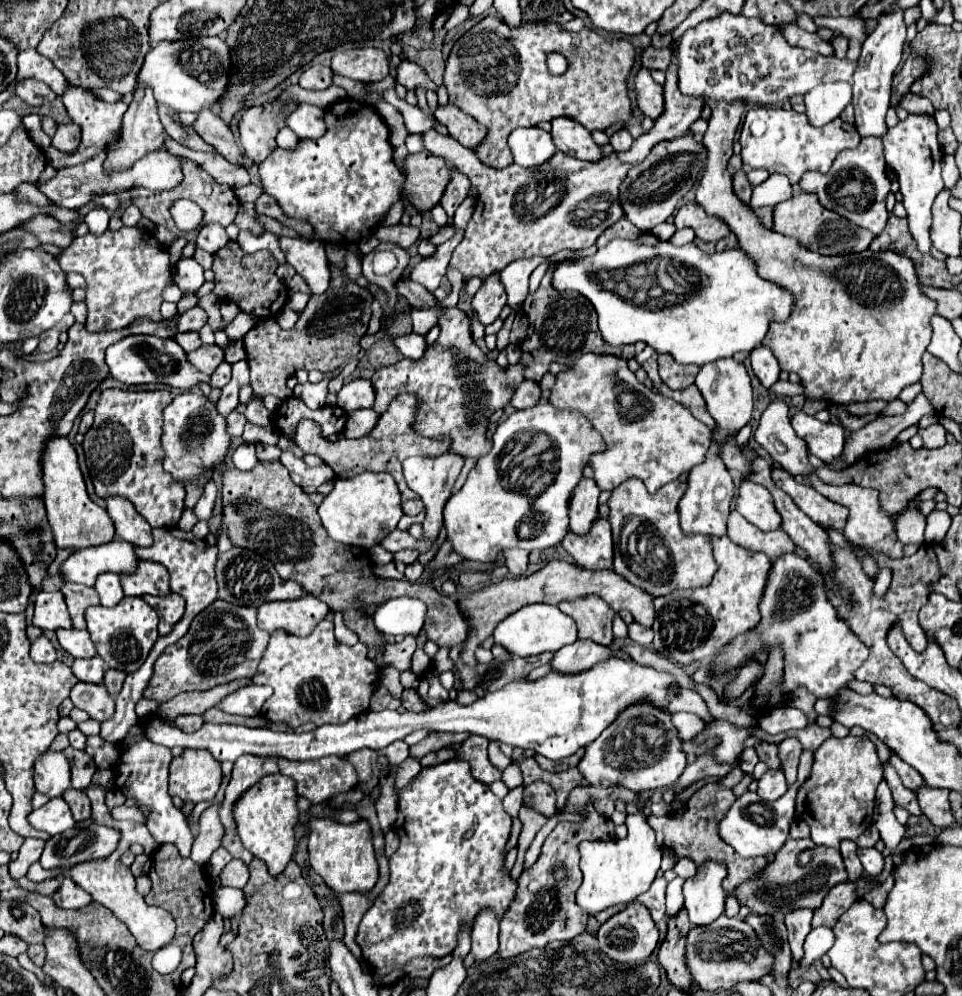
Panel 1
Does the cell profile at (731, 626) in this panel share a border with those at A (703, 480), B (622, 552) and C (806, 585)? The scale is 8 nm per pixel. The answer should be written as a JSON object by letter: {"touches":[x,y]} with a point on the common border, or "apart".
{"A":{"touches":[717,536]},"B":{"touches":[696,586]},"C":{"touches":[755,624]}}

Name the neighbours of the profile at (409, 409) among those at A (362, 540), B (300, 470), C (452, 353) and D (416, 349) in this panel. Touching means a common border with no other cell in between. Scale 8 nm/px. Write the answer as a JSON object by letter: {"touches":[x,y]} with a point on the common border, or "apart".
{"A":{"touches":[384,472]},"B":{"touches":[332,470]},"C":{"touches":[414,419]},"D":"apart"}

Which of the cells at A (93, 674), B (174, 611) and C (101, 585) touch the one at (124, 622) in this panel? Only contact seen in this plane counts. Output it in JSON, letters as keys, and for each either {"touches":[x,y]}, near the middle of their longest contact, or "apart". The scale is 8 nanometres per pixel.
{"A":{"touches":[102,658]},"B":{"touches":[155,611]},"C":{"touches":[111,606]}}

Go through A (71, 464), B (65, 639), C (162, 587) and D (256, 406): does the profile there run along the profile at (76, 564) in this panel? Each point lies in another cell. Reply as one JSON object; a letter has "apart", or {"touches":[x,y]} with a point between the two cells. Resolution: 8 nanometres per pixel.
{"A":{"touches":[95,545]},"B":"apart","C":{"touches":[133,570]},"D":"apart"}

